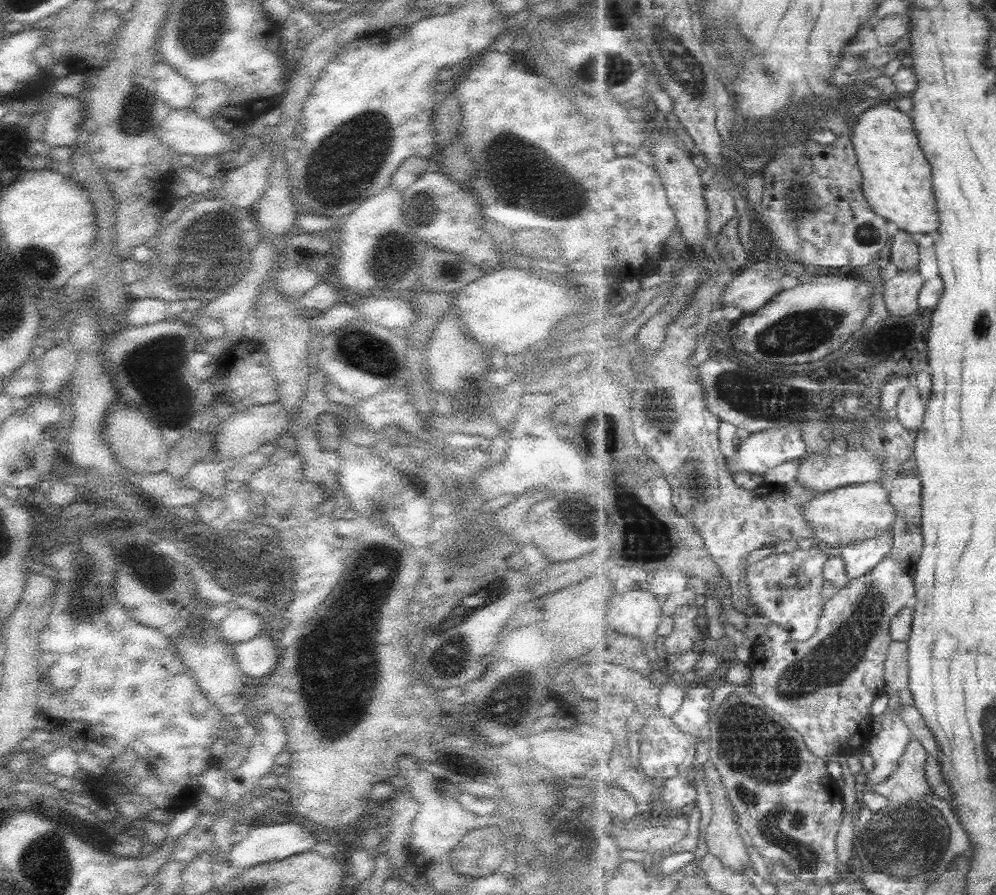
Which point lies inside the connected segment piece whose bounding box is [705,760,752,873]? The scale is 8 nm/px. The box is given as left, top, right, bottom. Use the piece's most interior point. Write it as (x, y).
(723, 836)

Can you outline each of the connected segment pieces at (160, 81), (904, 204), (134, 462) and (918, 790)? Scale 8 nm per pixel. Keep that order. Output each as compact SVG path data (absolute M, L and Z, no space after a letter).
M159 60L155 66L154 79L157 96L173 110L182 110L194 100L195 84L182 77L175 66Z
M882 103L864 112L858 121L854 125L854 144L864 173L865 195L872 208L890 222L896 223L900 229L912 234L930 234L939 230L941 214L935 191L934 169L923 149L912 115Z
M119 399L106 418L103 437L114 451L117 461L128 471L139 474L157 473L167 467L169 446L164 442L163 434L140 410Z
M914 739L898 768L886 782L864 788L889 798L896 805L913 805L921 803L926 796L934 796L926 778L926 766L930 758L928 753L926 746Z

